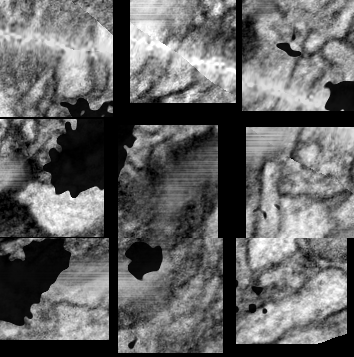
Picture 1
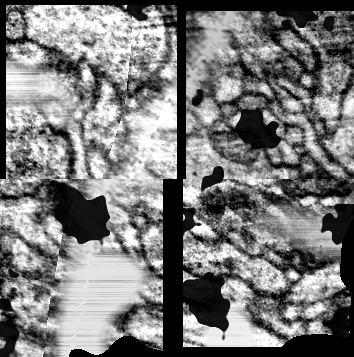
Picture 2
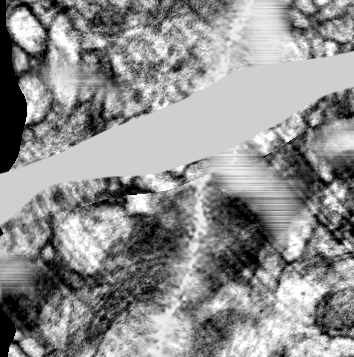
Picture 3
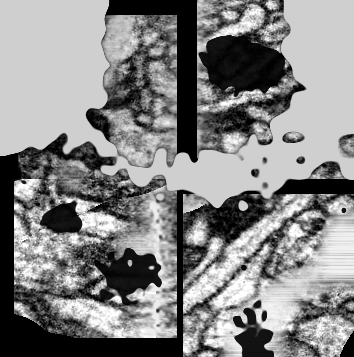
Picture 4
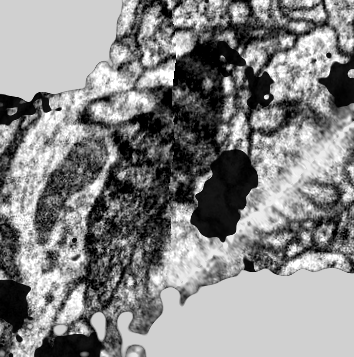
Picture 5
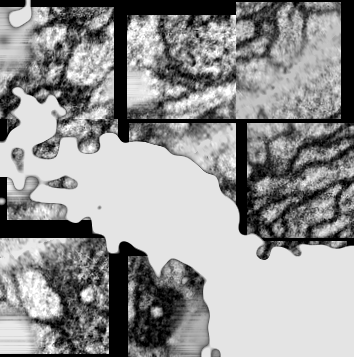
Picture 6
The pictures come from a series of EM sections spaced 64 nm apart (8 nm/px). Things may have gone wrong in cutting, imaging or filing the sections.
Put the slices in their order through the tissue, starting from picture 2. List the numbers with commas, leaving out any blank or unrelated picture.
2, 6, 4, 1, 5, 3

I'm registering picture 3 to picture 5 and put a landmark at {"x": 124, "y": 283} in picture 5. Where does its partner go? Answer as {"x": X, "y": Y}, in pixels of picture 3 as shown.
{"x": 97, "y": 297}

